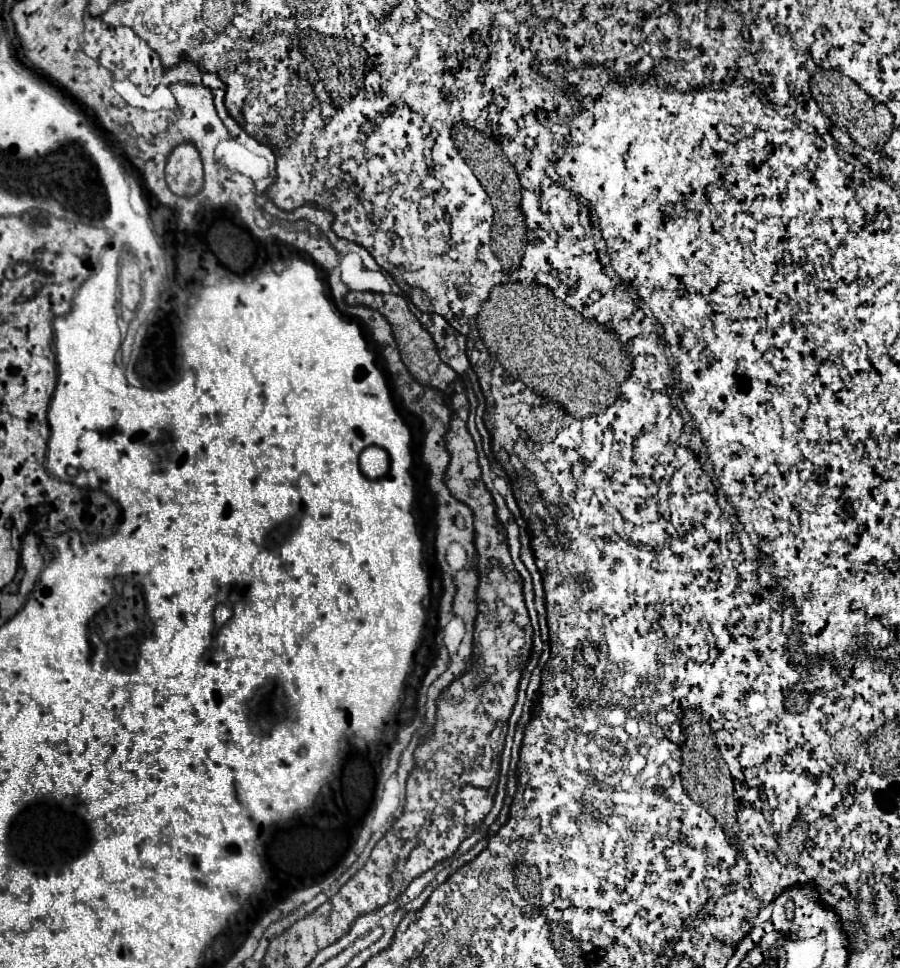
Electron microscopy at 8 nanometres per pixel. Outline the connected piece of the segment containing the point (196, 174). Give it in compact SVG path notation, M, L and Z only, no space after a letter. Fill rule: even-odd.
M177 145L167 161L169 189L181 197L193 197L203 187L203 165L193 145Z

